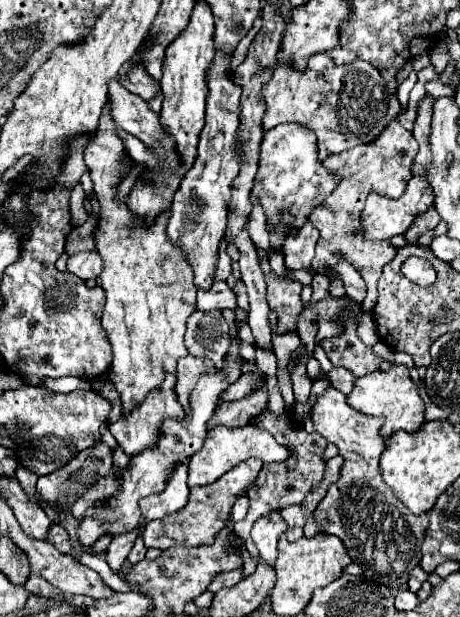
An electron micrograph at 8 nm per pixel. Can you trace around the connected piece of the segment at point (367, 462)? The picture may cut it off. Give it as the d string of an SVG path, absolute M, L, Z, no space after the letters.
M331 385L311 409L311 421L319 435L339 447L339 455L345 457L341 477L329 487L325 499L315 509L315 521L325 521L321 531L337 535L347 545L353 561L365 567L369 581L379 581L389 589L401 589L407 585L411 569L421 561L421 543L427 529L427 515L415 517L411 511L387 489L379 473L379 457L385 449L379 429L383 421L367 417L347 405L345 395Z

